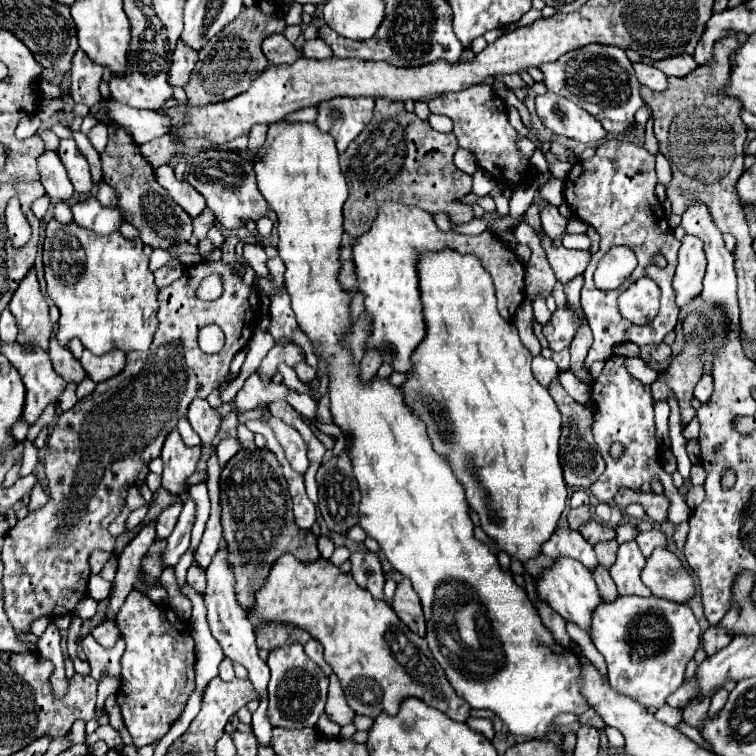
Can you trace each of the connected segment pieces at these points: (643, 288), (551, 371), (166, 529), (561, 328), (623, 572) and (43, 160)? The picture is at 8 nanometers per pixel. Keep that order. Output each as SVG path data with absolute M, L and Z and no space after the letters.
M640 278L630 284L618 298L620 314L636 324L648 324L660 310L660 288L650 278Z
M538 354L538 356L534 358L534 362L532 362L532 372L534 372L534 376L536 376L544 386L548 386L548 382L554 378L556 370L558 370L556 362L554 362L552 358L544 358L542 354Z
M176 500L174 504L170 504L160 516L158 516L158 524L156 524L156 538L168 538L174 530L174 524L180 516L180 510L182 510L182 500Z
M564 306L564 308L558 308L552 314L550 322L542 328L542 332L544 332L546 340L548 340L550 350L560 352L560 350L570 346L570 342L576 336L578 328L580 328L578 314L574 310L570 310L568 306Z
M634 540L620 544L618 558L610 568L610 576L616 582L620 596L630 596L630 594L650 596L652 594L650 588L640 580L640 572L644 564L646 564L646 558Z
M46 150L44 154L38 156L38 172L46 188L46 194L52 200L68 200L74 194L72 182L68 180L64 164L60 162L56 152Z

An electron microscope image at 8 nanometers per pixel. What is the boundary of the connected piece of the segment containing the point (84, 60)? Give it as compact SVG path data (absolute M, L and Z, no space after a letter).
M78 50L72 60L70 90L72 90L74 102L86 104L88 108L98 104L102 100L102 96L98 92L100 78L102 78L102 68L98 64L92 64L92 60L88 60L88 56L82 50Z

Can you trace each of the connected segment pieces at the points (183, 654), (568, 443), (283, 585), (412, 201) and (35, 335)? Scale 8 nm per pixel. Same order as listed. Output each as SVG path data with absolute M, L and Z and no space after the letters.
M132 590L116 616L126 650L122 656L122 686L118 706L124 726L136 746L160 740L178 720L190 692L194 690L194 638L174 610L160 608L146 594Z
M558 376L550 382L548 386L548 392L550 396L554 398L554 402L558 404L558 410L562 414L562 436L560 436L560 464L562 464L562 472L564 472L564 480L566 480L566 486L570 490L574 488L590 488L598 478L600 474L604 472L604 460L596 448L596 442L594 442L594 436L592 436L592 412L574 402L566 390L562 388Z
M290 552L280 556L272 564L272 570L268 570L262 588L254 594L254 606L248 610L248 618L252 626L274 624L274 622L292 624L304 628L314 640L318 640L324 646L326 662L332 666L332 670L340 680L348 706L356 714L376 718L380 712L388 712L396 716L400 702L408 696L416 696L456 722L464 722L470 716L470 704L454 692L440 664L436 664L426 640L416 636L414 632L410 634L410 628L396 616L396 612L392 612L392 606L388 602L374 600L370 592L364 592L364 588L360 588L356 580L352 580L350 572L344 574L330 560L318 558L316 562L300 562Z
M378 98L370 124L340 154L340 166L350 188L344 204L344 230L352 238L362 236L374 222L384 200L398 200L432 214L446 212L454 224L468 224L474 218L472 208L456 200L470 192L472 176L454 166L452 156L456 148L452 132L436 132L428 120L408 114L402 102Z
M30 268L28 276L24 276L24 280L20 282L8 308L18 322L18 342L48 350L52 324L48 318L48 304L40 292L34 268Z

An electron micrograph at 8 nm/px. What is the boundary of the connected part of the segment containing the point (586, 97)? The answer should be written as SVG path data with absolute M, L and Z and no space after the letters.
M588 44L564 54L552 64L540 66L540 70L544 72L544 84L550 92L564 96L580 108L588 110L610 134L626 132L630 126L634 126L634 114L644 106L632 62L622 48Z

